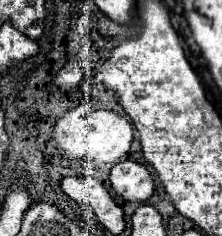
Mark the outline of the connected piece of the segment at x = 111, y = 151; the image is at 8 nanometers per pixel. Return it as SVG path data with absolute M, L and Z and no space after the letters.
M68 110L62 118L58 118L52 138L56 146L72 158L88 158L114 164L128 154L134 134L132 134L132 124L124 116L112 110L96 110L82 120L78 120L78 110Z

